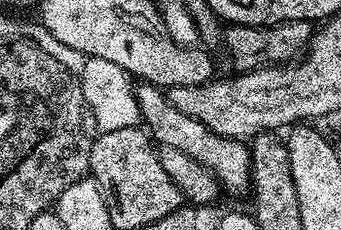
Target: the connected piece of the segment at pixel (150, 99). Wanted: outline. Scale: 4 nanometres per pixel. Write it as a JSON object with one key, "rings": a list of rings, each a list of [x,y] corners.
{"rings":[[[140,82],[135,85],[135,89],[143,127],[157,145],[165,144],[175,146],[177,150],[186,150],[186,154],[202,162],[202,166],[212,169],[225,193],[233,192],[240,196],[249,191],[252,182],[252,153],[244,140],[233,140],[231,136],[214,134],[202,122],[182,114],[178,106],[170,103],[163,88]]]}

